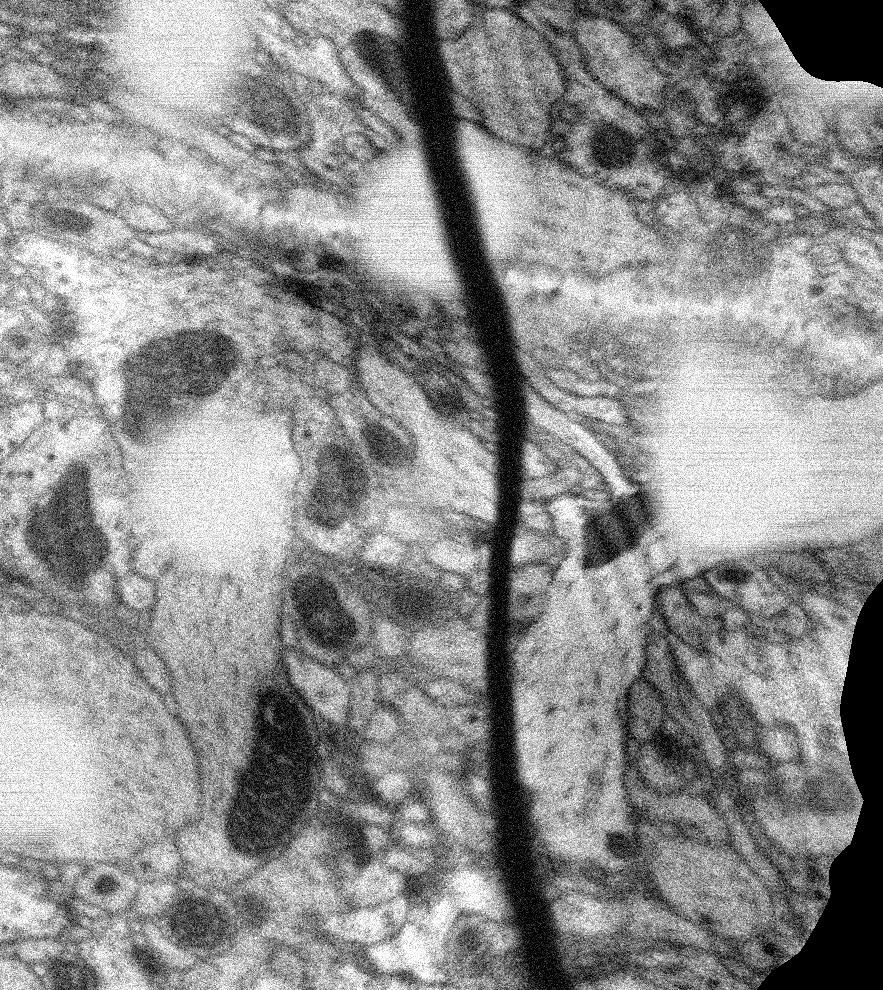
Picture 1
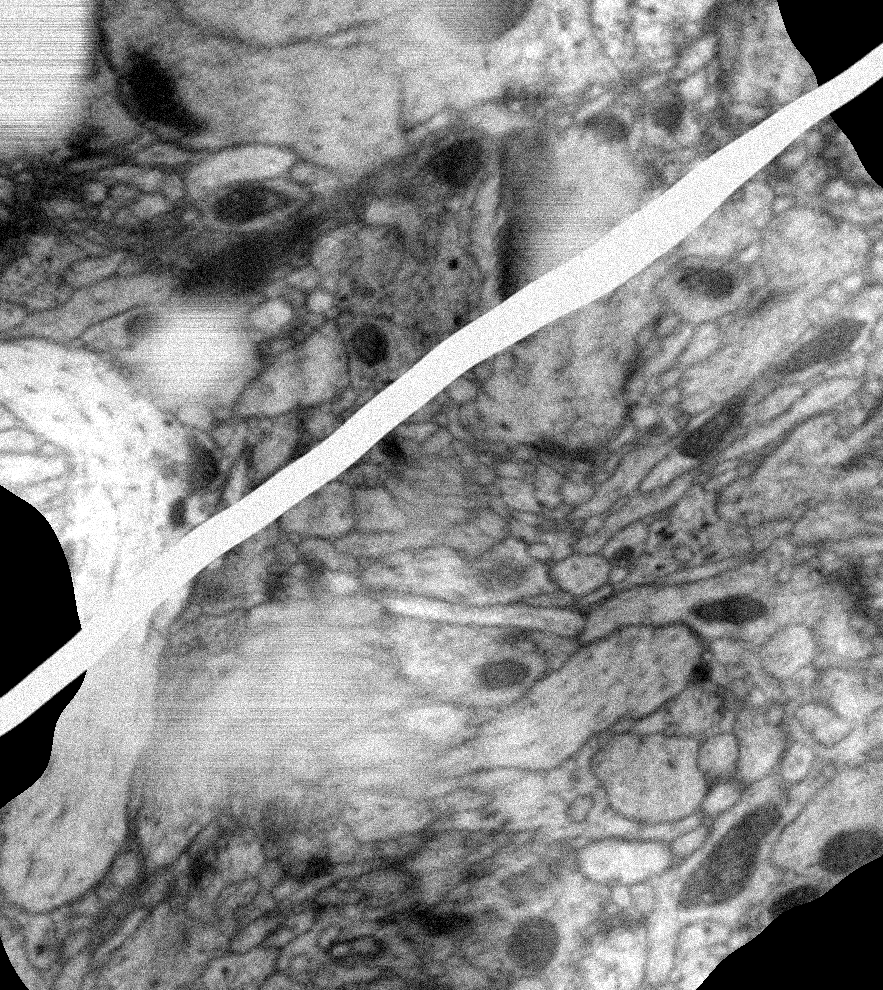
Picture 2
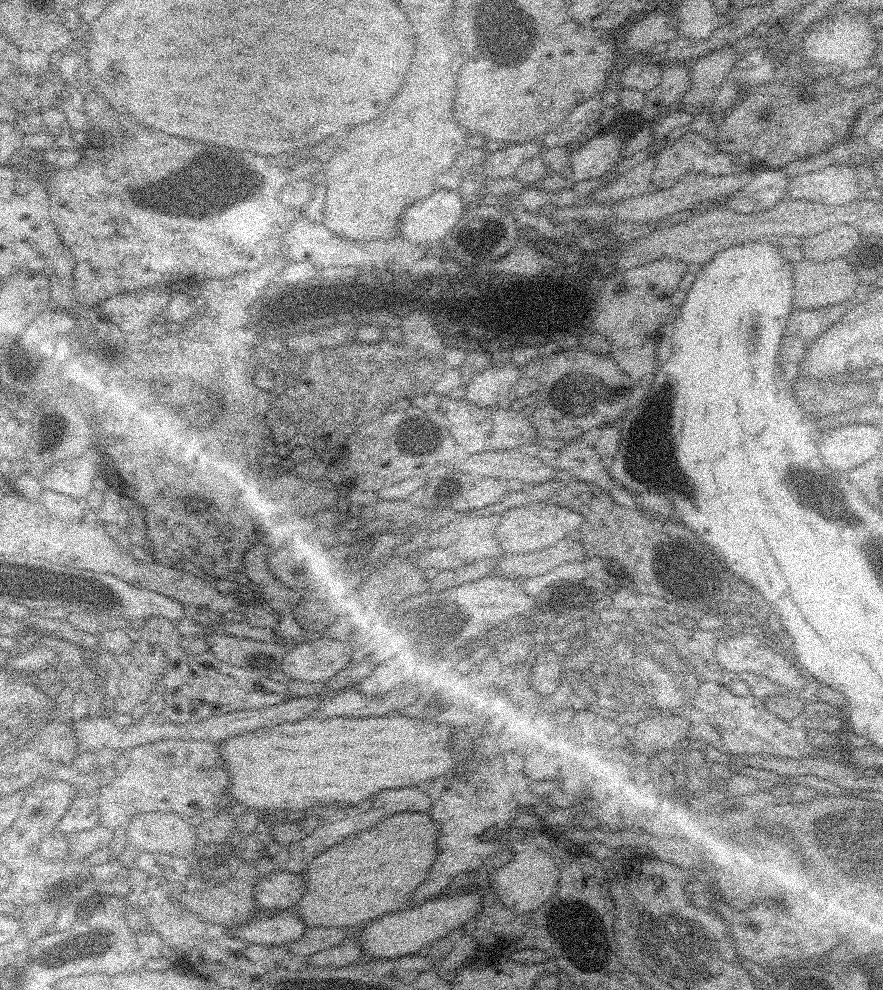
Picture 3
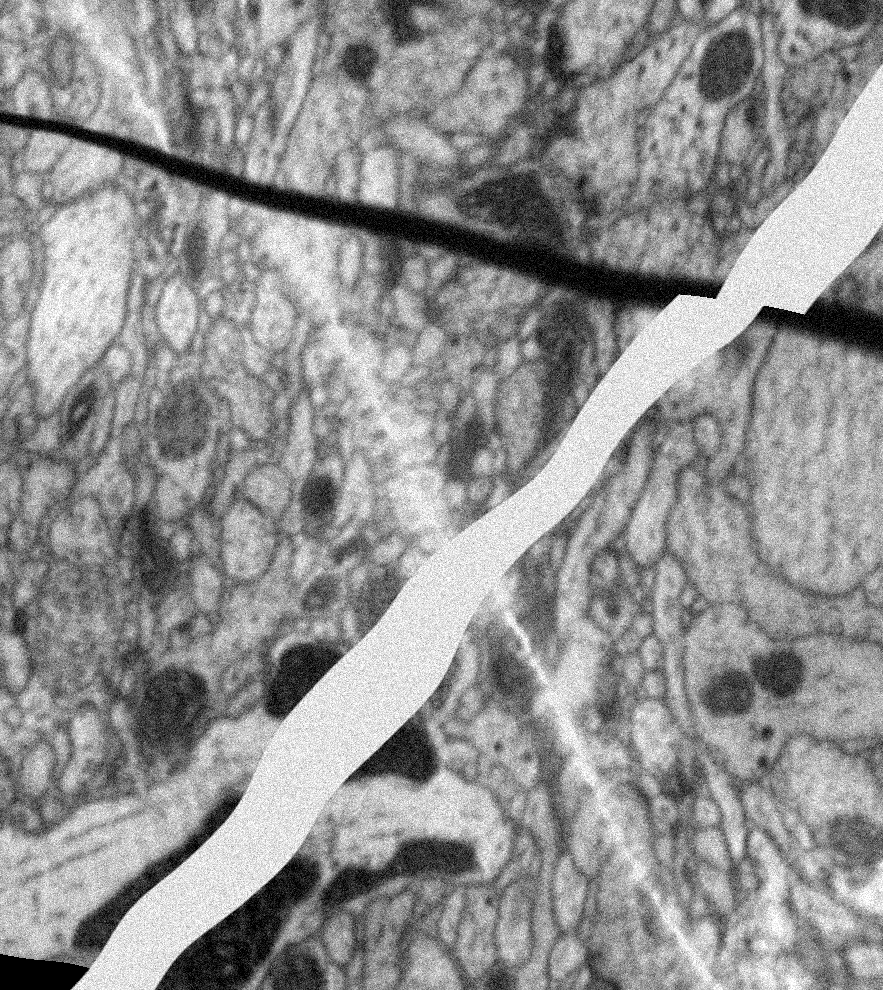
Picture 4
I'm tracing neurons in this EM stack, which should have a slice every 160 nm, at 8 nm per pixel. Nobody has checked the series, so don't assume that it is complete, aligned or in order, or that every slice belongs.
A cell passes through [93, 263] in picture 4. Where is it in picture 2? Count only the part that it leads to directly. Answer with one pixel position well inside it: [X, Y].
[632, 672]

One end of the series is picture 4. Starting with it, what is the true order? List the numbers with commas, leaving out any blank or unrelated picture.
4, 3, 2, 1

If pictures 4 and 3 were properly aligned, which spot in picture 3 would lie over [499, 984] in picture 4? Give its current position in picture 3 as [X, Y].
[872, 247]

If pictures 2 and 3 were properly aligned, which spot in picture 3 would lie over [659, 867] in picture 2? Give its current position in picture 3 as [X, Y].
[415, 943]

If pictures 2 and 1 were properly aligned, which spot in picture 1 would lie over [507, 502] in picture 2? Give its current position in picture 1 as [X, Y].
[420, 323]

